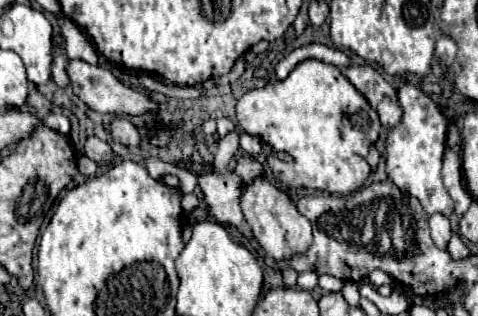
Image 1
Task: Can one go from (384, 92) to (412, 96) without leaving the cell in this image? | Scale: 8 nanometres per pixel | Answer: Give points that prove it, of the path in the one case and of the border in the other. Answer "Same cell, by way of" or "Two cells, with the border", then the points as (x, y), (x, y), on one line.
Two cells, with the border (389, 130), (393, 129), (396, 125), (398, 125), (398, 123), (400, 123), (403, 115), (402, 106), (400, 105), (398, 99), (397, 87)

